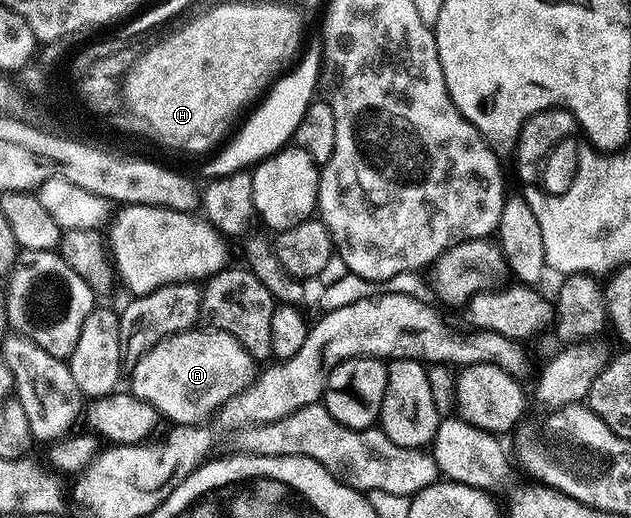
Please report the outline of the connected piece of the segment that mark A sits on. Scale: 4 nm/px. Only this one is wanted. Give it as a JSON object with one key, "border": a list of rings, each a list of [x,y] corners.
{"border":[[[200,326],[195,330],[167,336],[146,354],[142,354],[140,361],[131,365],[130,371],[132,371],[132,385],[130,385],[132,395],[154,406],[165,421],[172,420],[170,422],[173,425],[203,425],[208,420],[206,419],[208,415],[211,417],[216,414],[228,399],[234,398],[257,379],[258,364],[230,334],[215,331],[208,326]]]}

